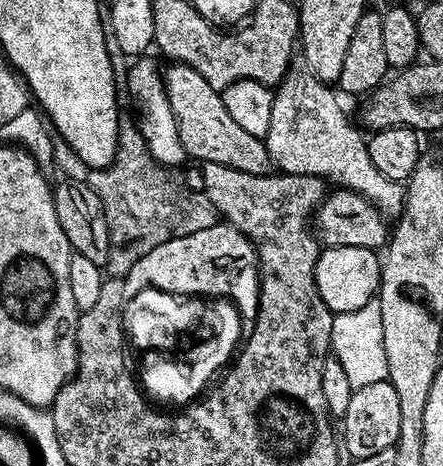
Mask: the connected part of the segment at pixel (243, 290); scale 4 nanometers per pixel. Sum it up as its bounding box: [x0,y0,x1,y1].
[125,224,260,320]

